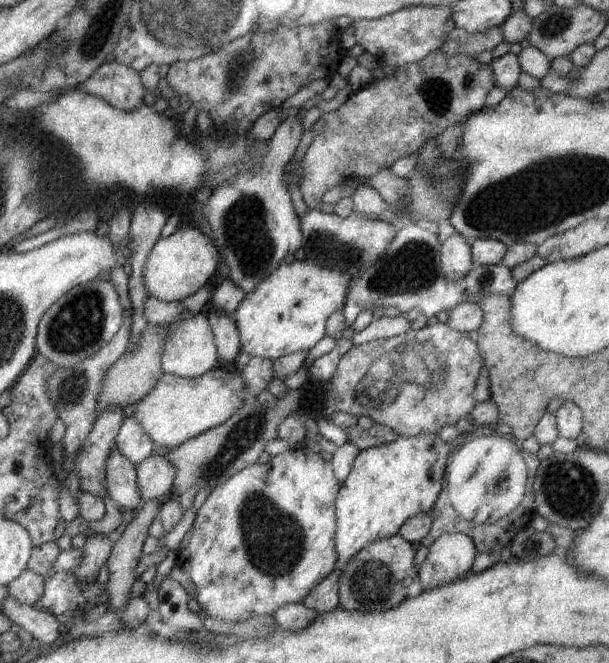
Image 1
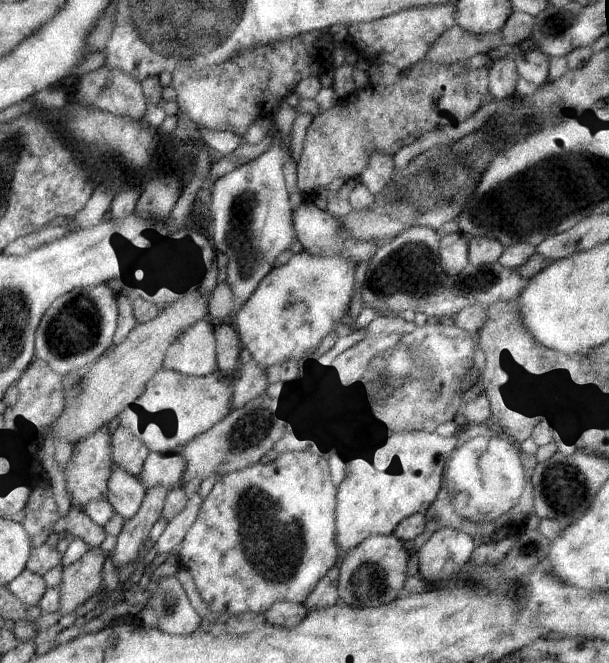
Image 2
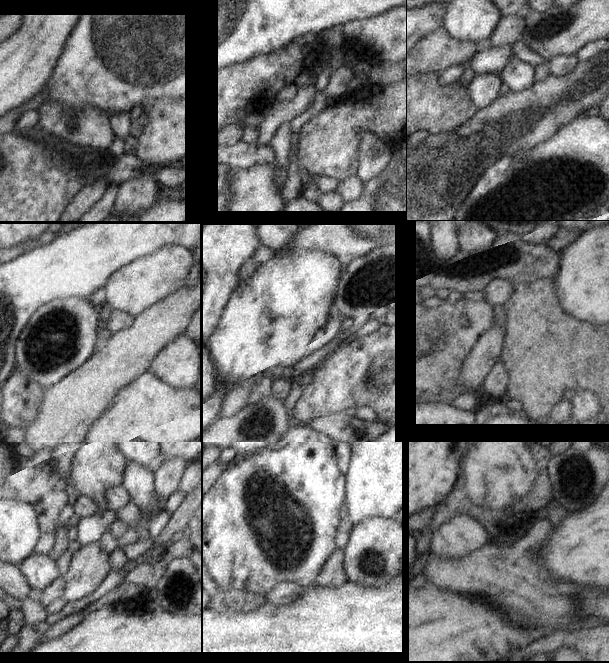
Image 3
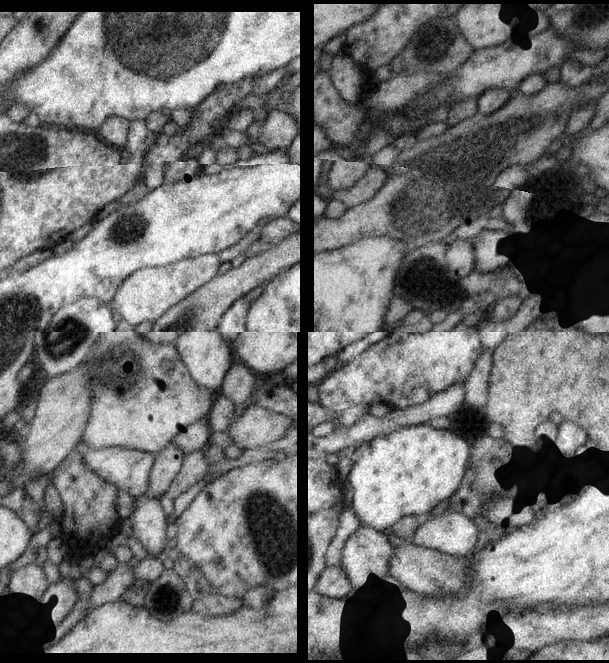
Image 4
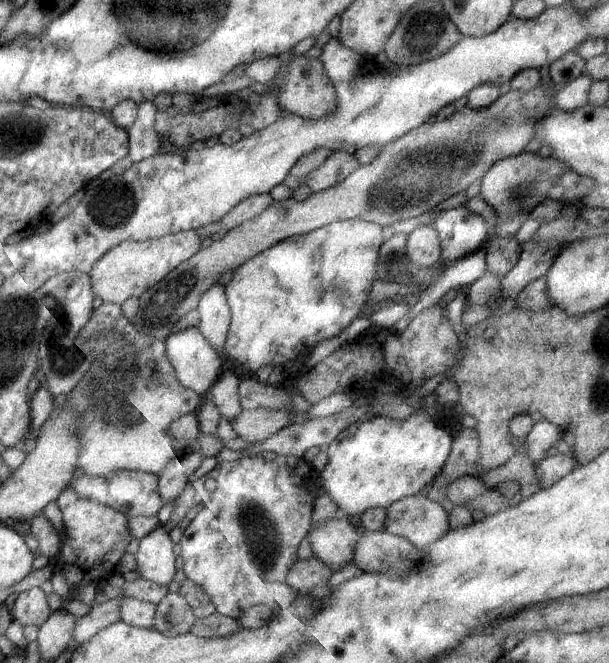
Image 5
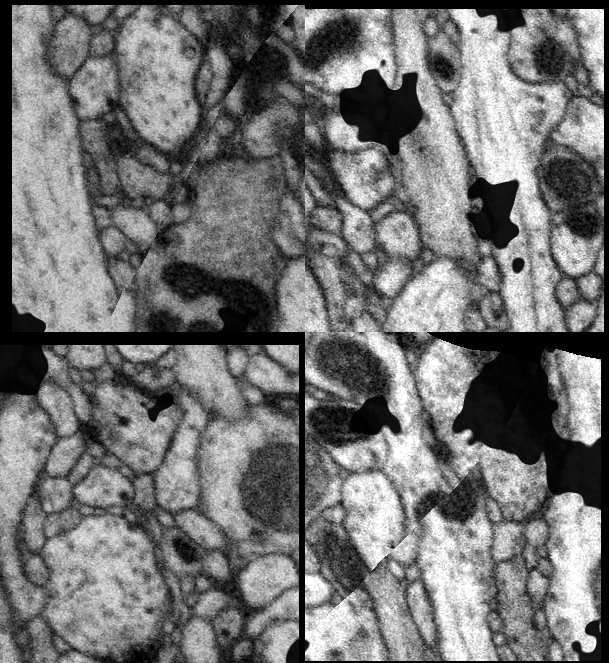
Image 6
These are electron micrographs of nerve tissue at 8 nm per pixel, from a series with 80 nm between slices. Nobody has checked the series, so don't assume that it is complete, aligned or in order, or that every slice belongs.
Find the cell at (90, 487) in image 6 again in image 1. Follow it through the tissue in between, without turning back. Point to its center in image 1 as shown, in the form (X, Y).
(122, 488)

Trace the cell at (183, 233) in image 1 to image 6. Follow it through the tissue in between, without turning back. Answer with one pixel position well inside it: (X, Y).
(374, 517)

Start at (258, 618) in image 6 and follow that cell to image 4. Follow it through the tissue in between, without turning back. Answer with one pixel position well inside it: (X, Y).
(232, 328)

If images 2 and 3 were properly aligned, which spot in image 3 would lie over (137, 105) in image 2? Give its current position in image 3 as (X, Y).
(104, 126)

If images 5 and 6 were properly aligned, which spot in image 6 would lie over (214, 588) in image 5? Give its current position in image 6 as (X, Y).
(70, 540)

